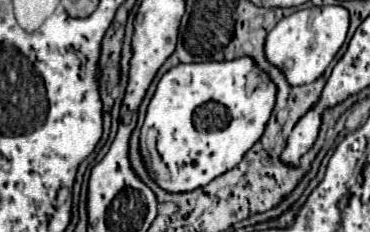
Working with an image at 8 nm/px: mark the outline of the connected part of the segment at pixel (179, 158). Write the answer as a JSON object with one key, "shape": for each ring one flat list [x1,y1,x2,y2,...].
{"shape":[[251,57,233,61,207,61,207,63,187,63,169,69,149,101,145,123,141,129,157,129,157,151,167,165,171,177,161,181,161,189,167,193,185,193,197,187,205,187,215,177,233,169,241,157,259,141,265,123,271,117,271,107,275,105,275,85,263,71,251,63]]}

